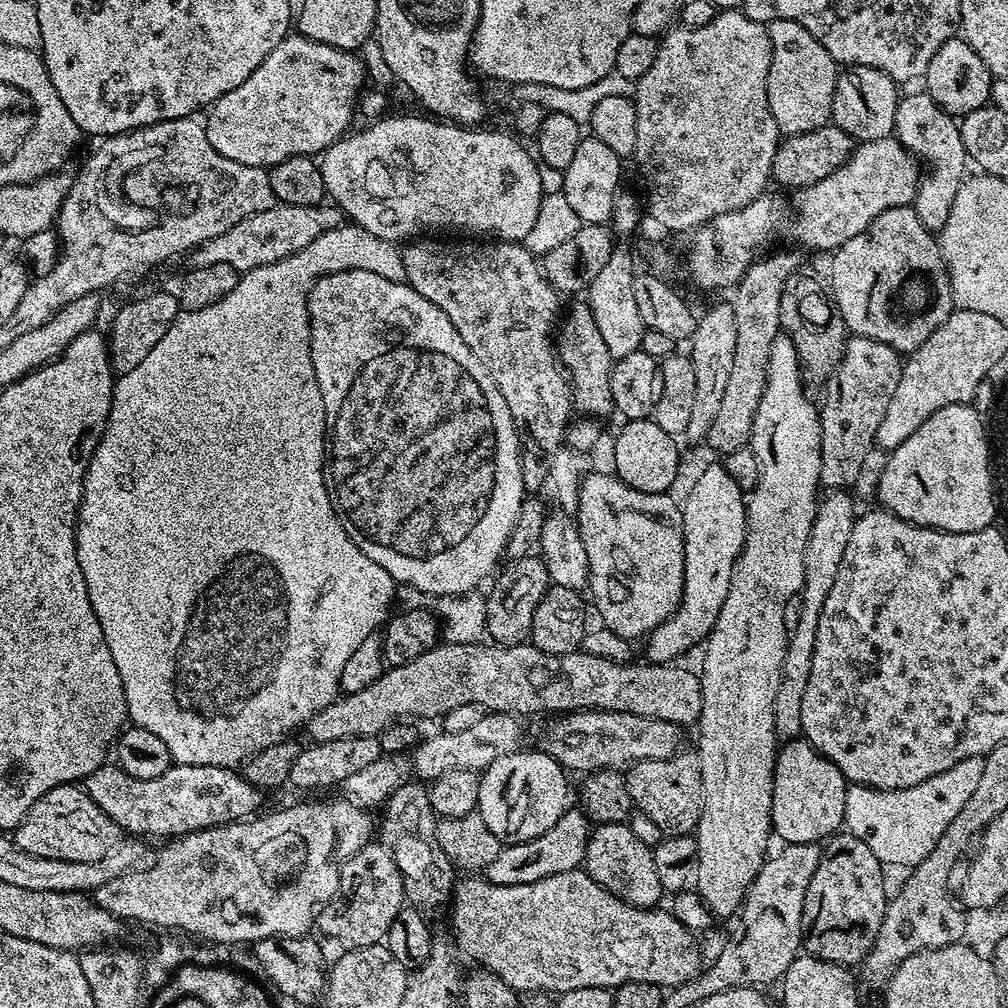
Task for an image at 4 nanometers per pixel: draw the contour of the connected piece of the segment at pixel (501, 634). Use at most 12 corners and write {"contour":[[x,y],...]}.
{"contour":[[539,555],[511,561],[488,596],[487,635],[505,646],[531,637],[550,587]]}

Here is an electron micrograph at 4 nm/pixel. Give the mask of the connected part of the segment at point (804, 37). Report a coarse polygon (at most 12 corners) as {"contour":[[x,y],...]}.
{"contour":[[770,20],[770,114],[784,136],[832,119],[836,59]]}

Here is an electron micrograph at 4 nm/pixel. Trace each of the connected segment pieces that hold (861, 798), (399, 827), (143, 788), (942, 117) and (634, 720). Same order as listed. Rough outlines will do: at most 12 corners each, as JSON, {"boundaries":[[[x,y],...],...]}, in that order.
{"boundaries":[[[971,756],[909,788],[849,783],[843,827],[911,870],[982,779]],[[428,791],[392,792],[378,838],[404,876],[405,901],[430,916],[458,874],[438,844]],[[105,762],[82,781],[125,833],[179,838],[261,811],[219,764],[142,781]],[[928,93],[901,95],[896,141],[932,163],[911,207],[933,234],[969,163],[960,125]],[[585,710],[542,748],[569,773],[627,770],[681,751],[681,725]]]}

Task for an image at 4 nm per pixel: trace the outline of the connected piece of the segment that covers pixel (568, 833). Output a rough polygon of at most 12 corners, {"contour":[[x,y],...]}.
{"contour":[[569,807],[482,869],[498,886],[526,886],[584,863],[588,817]]}

